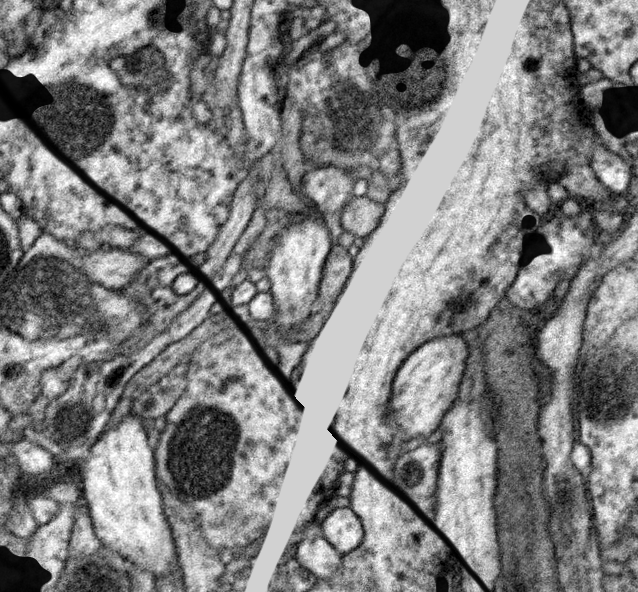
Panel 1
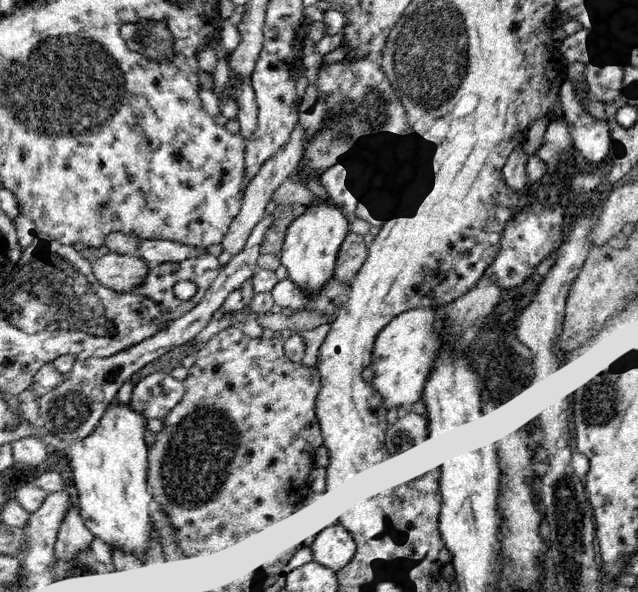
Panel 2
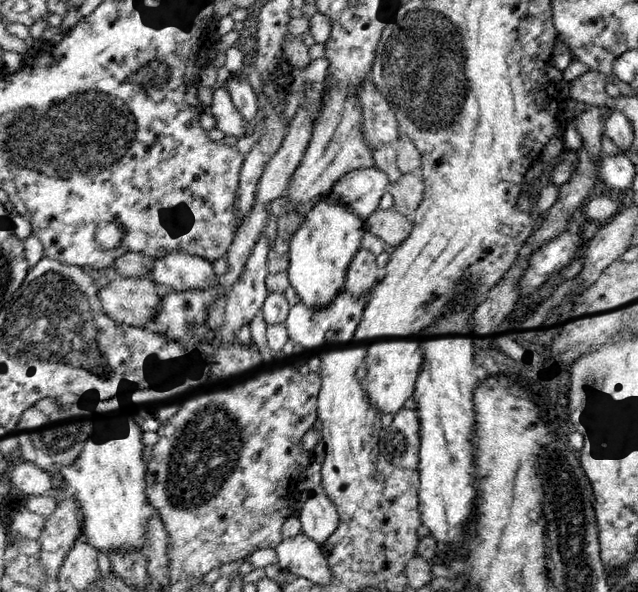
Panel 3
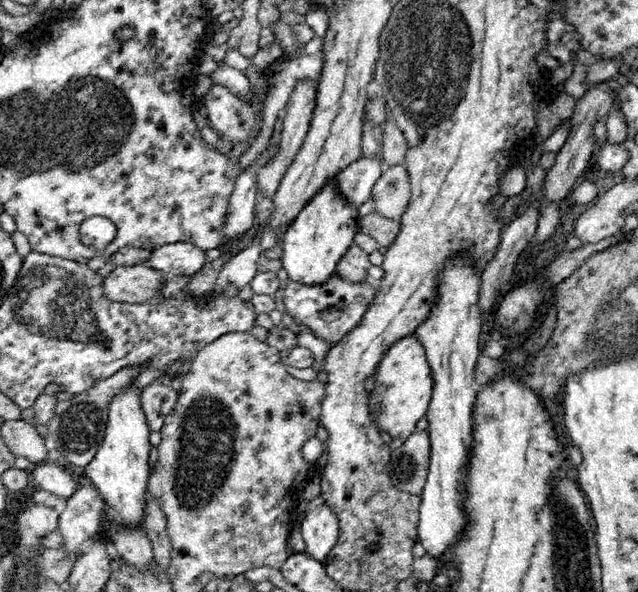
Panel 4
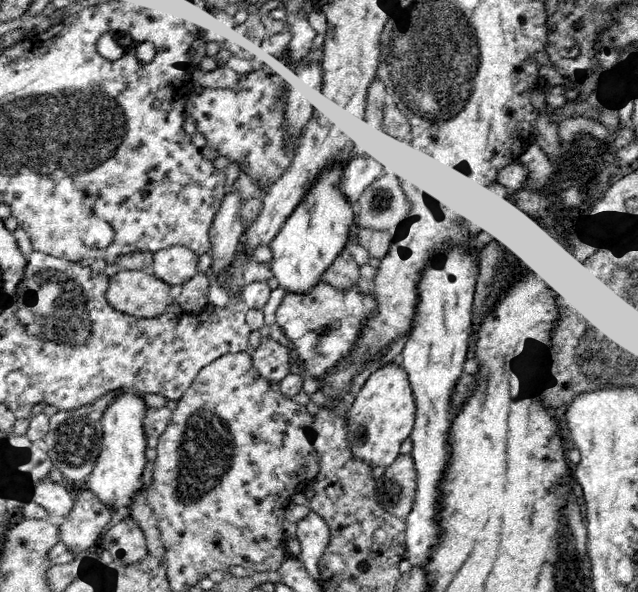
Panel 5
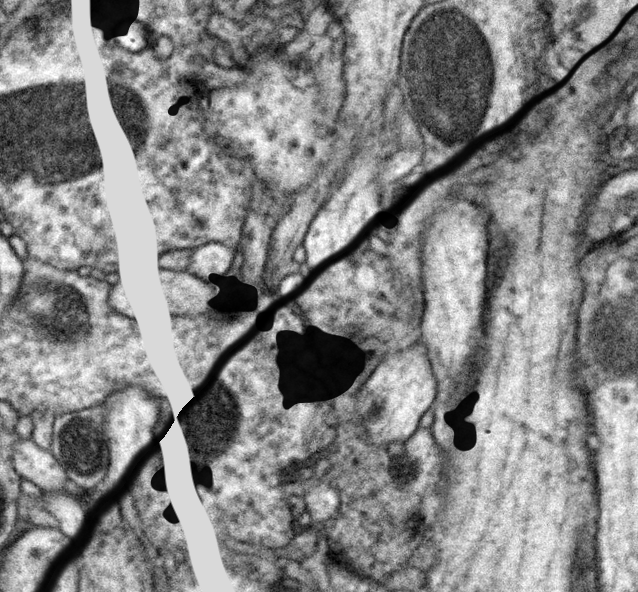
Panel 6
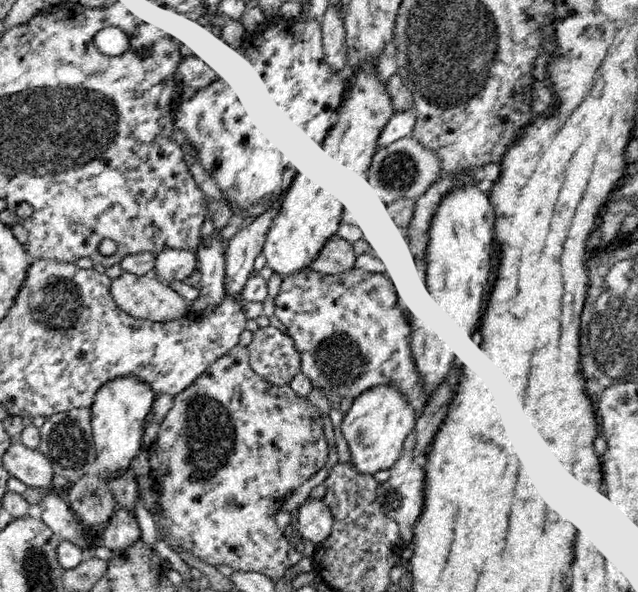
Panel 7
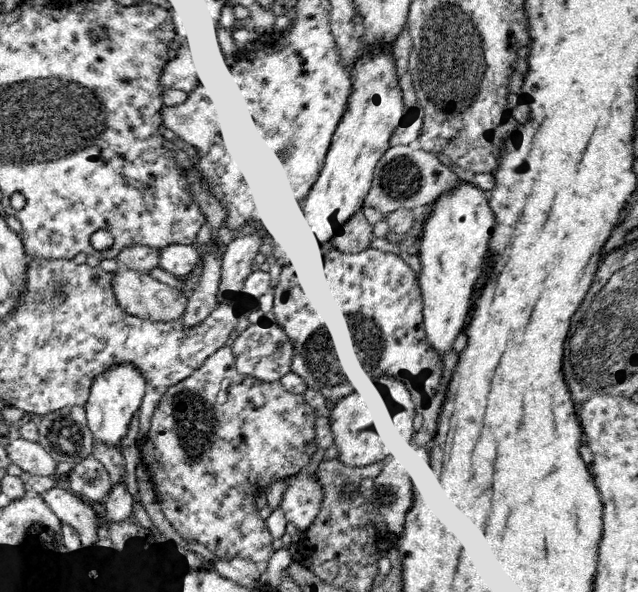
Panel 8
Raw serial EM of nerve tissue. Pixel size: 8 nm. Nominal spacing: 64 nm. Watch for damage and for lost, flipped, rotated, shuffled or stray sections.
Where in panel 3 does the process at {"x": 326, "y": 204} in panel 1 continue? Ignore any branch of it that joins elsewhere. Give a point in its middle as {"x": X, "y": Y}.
{"x": 359, "y": 191}

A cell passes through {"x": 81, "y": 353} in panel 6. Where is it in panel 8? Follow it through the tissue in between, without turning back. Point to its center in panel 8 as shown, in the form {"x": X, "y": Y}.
{"x": 68, "y": 330}

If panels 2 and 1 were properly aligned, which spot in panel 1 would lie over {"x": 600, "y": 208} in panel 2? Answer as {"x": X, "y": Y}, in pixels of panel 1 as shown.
{"x": 621, "y": 226}

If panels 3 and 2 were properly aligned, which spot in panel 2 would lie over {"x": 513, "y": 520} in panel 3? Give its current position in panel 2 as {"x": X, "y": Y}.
{"x": 519, "y": 546}

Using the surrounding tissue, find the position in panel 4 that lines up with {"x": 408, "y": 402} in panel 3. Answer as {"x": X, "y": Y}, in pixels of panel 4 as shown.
{"x": 423, "y": 422}

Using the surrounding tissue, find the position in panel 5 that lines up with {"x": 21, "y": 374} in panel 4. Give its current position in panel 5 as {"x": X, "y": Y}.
{"x": 17, "y": 386}

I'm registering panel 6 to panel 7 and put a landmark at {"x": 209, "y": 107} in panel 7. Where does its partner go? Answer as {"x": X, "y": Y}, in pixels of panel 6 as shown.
{"x": 227, "y": 105}

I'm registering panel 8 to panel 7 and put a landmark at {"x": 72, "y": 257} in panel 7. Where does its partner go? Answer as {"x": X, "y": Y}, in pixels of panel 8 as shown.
{"x": 68, "y": 248}

